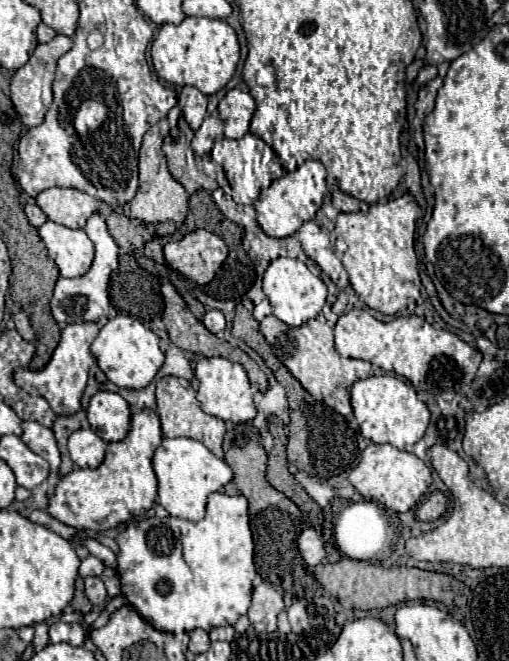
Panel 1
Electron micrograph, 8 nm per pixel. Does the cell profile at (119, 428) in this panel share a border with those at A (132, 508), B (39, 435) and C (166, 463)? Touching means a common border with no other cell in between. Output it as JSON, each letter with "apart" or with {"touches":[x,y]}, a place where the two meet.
{"A":{"touches":[126,433]},"B":"apart","C":"apart"}

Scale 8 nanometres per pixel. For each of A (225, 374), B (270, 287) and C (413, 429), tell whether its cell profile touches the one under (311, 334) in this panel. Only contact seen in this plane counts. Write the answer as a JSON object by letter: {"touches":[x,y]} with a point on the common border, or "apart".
{"A":"apart","B":{"touches":[293,326]},"C":{"touches":[350,392]}}

